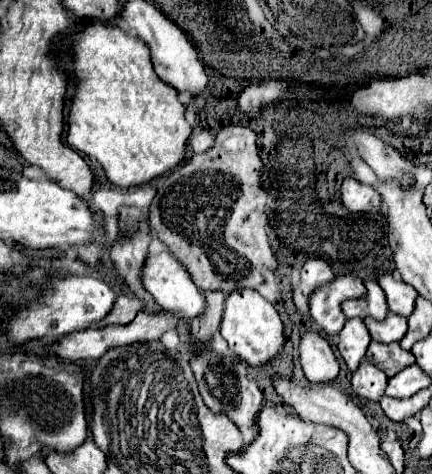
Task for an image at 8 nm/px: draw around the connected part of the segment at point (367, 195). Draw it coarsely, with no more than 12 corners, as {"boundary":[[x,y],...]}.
{"boundary":[[347,177],[341,203],[349,213],[377,215],[379,193]]}

